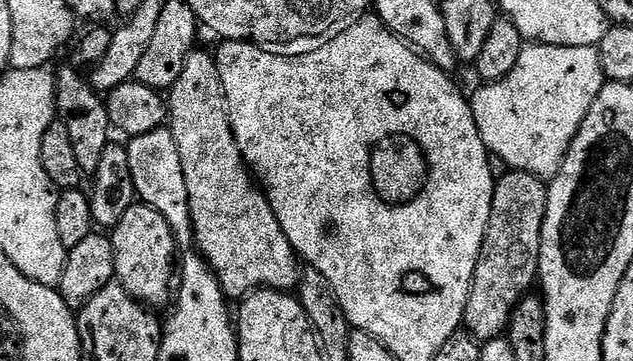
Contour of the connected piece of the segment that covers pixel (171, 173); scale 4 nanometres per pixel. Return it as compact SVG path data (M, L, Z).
M154 128L130 137L127 142L131 176L136 197L146 206L153 206L170 224L178 243L192 243L193 218L189 215L189 193L185 183L185 169L179 160L179 148L168 128Z

